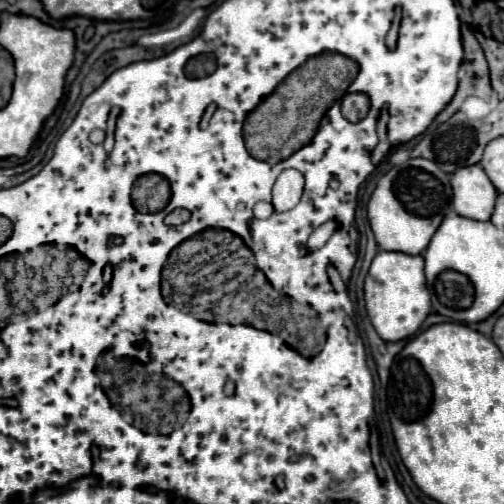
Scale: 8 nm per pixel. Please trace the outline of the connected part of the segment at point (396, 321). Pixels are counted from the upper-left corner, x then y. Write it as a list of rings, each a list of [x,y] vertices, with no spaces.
[[[385,250],[377,252],[365,278],[365,308],[371,324],[385,342],[411,338],[431,312],[431,298],[423,274],[423,256]]]

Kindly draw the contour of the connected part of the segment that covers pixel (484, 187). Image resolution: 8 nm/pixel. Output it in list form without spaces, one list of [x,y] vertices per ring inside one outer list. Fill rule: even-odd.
[[[479,164],[457,168],[451,176],[451,188],[457,214],[473,220],[491,218],[497,190]]]

